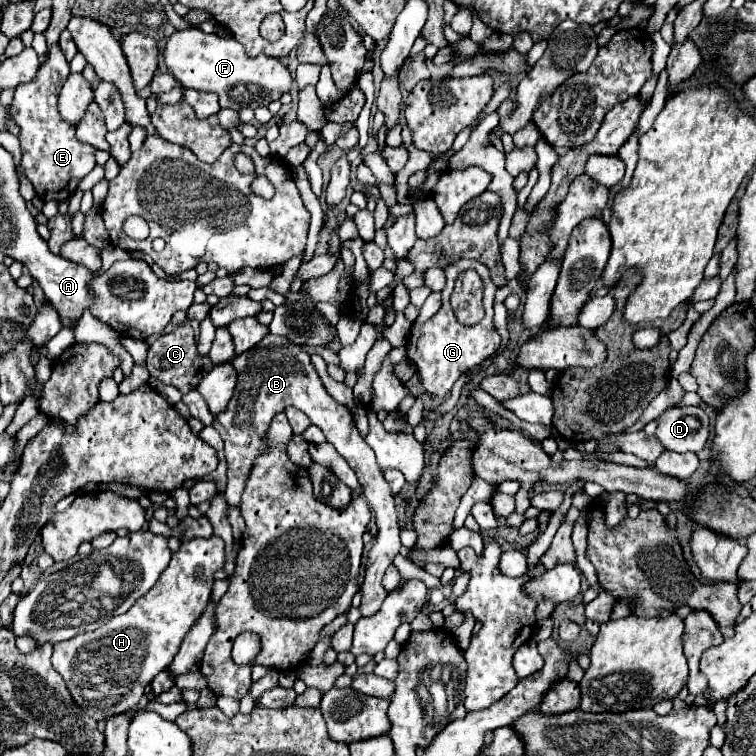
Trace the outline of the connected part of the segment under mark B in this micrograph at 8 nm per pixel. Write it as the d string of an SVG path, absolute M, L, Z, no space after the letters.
M283 344L281 346L255 346L239 356L235 356L235 360L231 360L231 364L237 370L235 394L233 394L227 410L221 412L221 416L217 416L213 422L213 428L219 432L219 436L225 442L225 458L229 464L229 468L227 468L229 480L227 480L227 488L223 492L227 502L231 506L239 506L241 492L243 492L245 480L249 476L249 468L253 466L253 458L257 454L261 454L261 450L265 448L261 438L265 436L265 430L269 428L271 418L277 412L285 410L287 406L295 406L295 408L303 410L307 414L307 418L311 420L311 424L315 424L323 430L327 442L333 444L337 448L337 452L347 460L347 464L355 470L355 474L361 482L361 488L363 488L363 496L375 514L379 532L375 536L375 542L373 542L367 562L365 562L365 578L361 584L363 600L359 606L359 612L363 616L373 616L381 608L381 604L387 596L387 590L381 586L381 578L401 548L395 500L393 500L389 484L383 478L383 472L379 470L379 466L375 462L373 450L359 436L359 432L353 424L351 412L345 406L337 404L327 394L315 366L309 360L309 354L303 352L299 346L283 346Z

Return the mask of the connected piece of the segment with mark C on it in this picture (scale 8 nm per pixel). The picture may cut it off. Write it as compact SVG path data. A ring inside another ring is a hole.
M181 324L179 328L171 330L169 334L157 336L153 340L153 344L149 346L149 354L147 354L147 370L153 378L171 384L175 388L179 388L183 394L189 394L191 390L197 388L197 384L207 376L207 372L211 372L213 362L207 356L201 356L197 350L197 342L193 336L193 330L189 330L187 324Z

